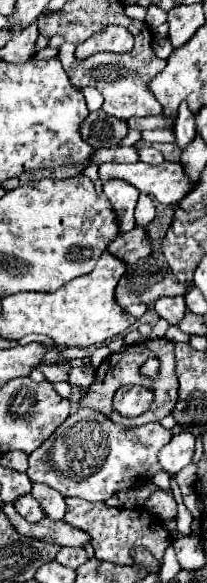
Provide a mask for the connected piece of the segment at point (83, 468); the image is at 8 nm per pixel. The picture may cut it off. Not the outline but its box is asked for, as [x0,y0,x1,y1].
[27,408,173,502]

